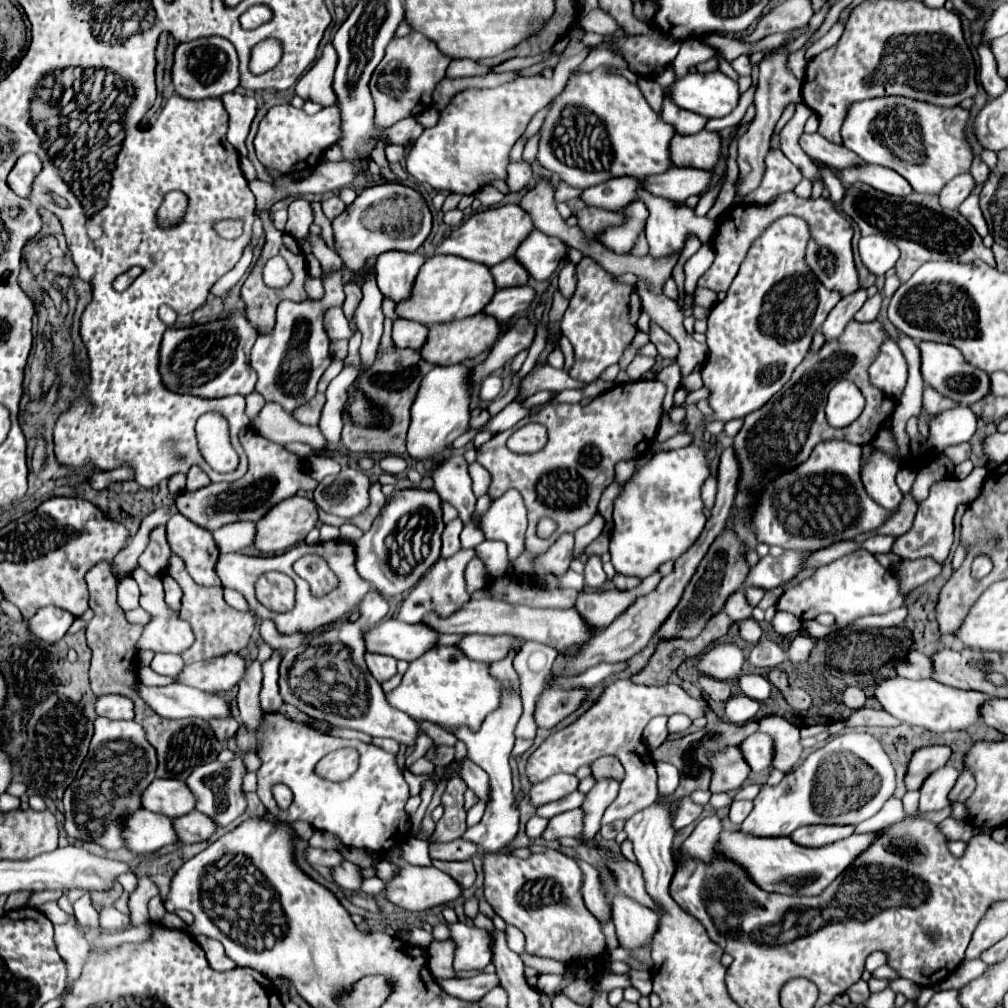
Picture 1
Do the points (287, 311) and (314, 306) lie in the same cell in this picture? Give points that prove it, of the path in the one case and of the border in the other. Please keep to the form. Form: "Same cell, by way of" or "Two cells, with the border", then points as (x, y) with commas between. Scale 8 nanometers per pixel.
Same cell, by way of (303, 309)

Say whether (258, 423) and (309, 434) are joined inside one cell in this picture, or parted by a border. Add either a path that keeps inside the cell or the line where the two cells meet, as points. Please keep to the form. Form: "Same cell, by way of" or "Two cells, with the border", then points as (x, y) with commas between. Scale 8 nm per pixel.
Same cell, by way of (283, 424)

